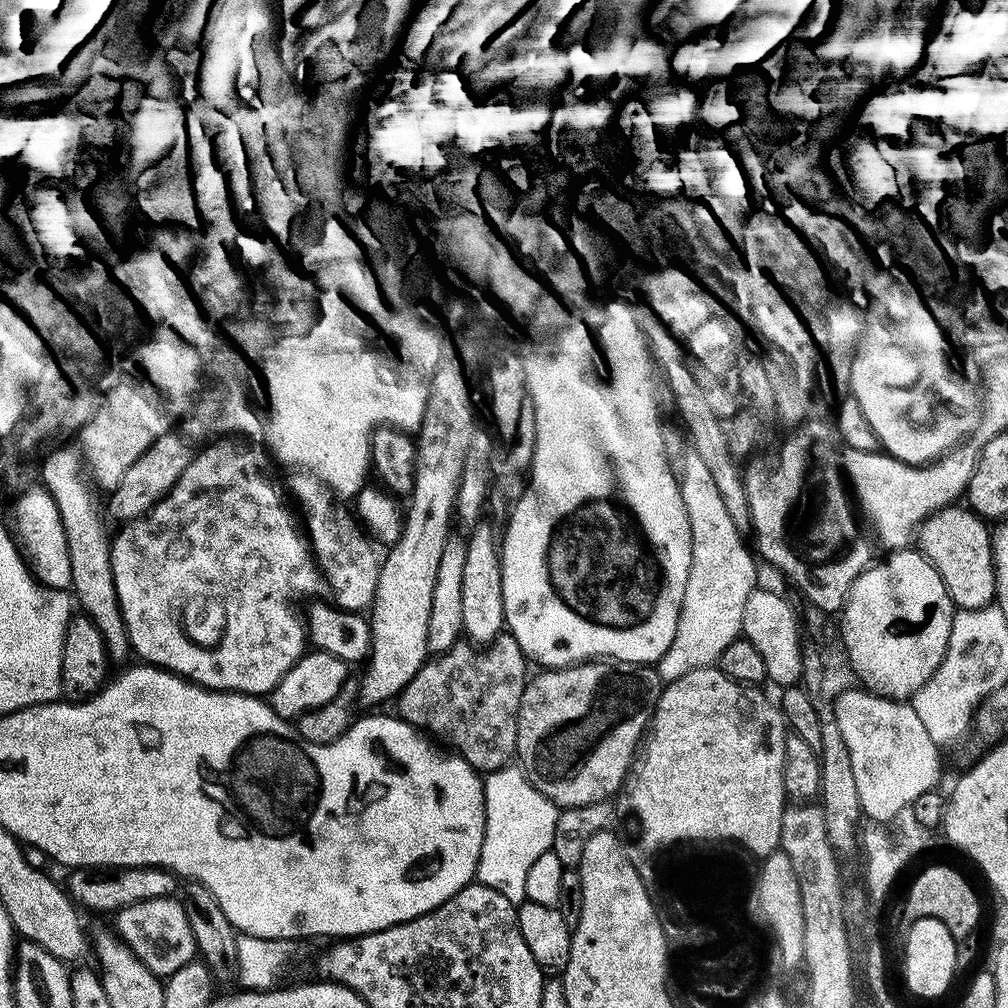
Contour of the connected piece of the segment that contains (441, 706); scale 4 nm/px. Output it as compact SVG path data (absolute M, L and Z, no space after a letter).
M510 634L497 636L483 650L477 650L468 642L458 642L449 652L441 652L435 658L429 659L422 666L422 670L414 674L412 681L398 697L399 715L407 724L417 730L423 730L429 737L437 736L432 738L460 755L477 772L497 772L500 768L509 767L516 754L518 706L524 693L524 685L530 676L528 667L530 664L524 651Z

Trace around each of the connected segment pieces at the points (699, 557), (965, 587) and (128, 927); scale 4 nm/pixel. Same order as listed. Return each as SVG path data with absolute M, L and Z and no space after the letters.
M706 462L699 467L691 467L688 474L680 480L680 493L686 506L686 514L690 518L692 561L690 562L690 574L686 578L686 594L682 594L678 626L674 630L674 642L670 642L666 654L662 654L662 658L654 665L661 681L664 682L682 678L686 674L690 674L690 670L715 665L720 659L722 650L726 650L726 646L730 646L730 642L741 639L742 610L746 610L746 598L750 598L750 594L757 591L758 588L758 584L756 584L757 561L750 548L750 553L748 553L748 548L744 545L745 537L735 528L733 519L726 510L723 496L718 492L718 486L715 484L715 479L711 477Z
M967 506L938 510L920 525L918 548L938 570L957 609L987 608L996 599L992 533L984 517Z
M163 896L162 898L150 898L150 902L134 902L134 906L126 906L115 913L114 920L116 920L116 926L114 926L116 936L146 966L146 970L152 971L158 977L170 977L176 971L197 959L198 951L194 934L191 933L186 910L179 899L172 896Z

